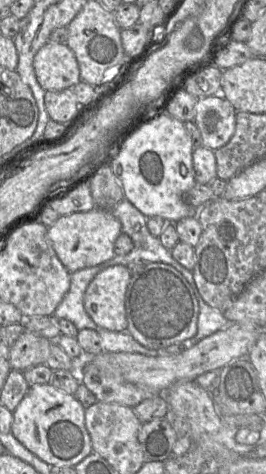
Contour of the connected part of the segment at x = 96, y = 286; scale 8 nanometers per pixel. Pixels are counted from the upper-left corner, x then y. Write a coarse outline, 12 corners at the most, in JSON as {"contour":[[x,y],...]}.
{"contour":[[125,265],[99,272],[84,308],[101,328],[127,331]]}

